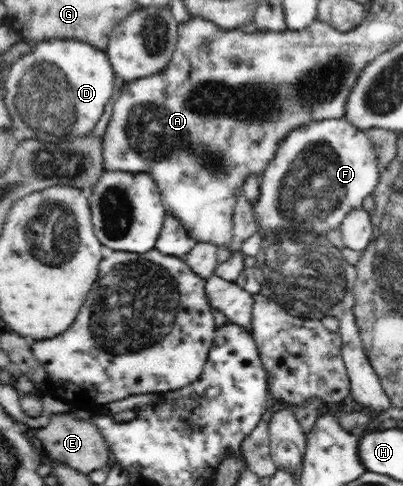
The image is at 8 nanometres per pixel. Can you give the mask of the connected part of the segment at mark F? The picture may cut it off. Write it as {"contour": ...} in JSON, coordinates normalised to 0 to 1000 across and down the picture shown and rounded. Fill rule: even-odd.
{"contour":[[[856,241],[814,245],[809,249],[774,249],[764,257],[730,265],[720,284],[705,284],[685,300],[677,329],[660,342],[645,374],[645,403],[625,416],[625,440],[635,475],[648,486],[680,481],[700,471],[759,473],[774,481],[806,486],[814,473],[839,471],[864,436],[898,428],[898,416],[911,403],[923,403],[935,387],[945,348],[933,311],[913,280],[883,259],[868,255]]]}

